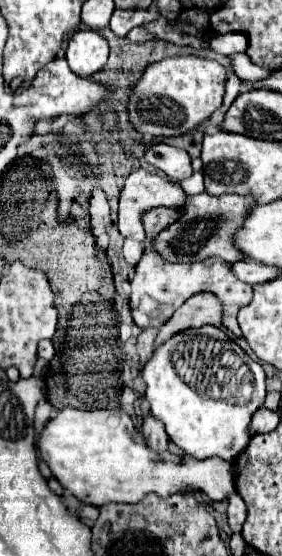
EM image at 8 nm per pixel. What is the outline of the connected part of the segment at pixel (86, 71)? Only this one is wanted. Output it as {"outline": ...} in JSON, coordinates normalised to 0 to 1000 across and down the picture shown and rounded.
{"outline":[[[287,50],[273,54],[238,79],[238,94],[230,104],[252,119],[252,126],[287,137],[330,137],[337,129],[351,129],[387,101],[387,83],[379,72],[323,50]]]}

